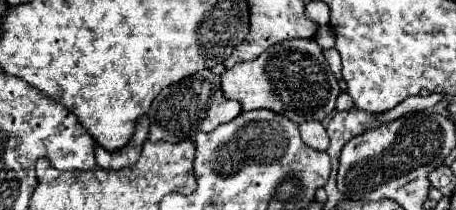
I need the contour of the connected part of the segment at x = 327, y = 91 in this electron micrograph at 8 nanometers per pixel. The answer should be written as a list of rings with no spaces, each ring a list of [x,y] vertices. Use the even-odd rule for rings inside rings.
[[[313,38],[285,40],[267,48],[253,62],[239,62],[225,70],[221,76],[225,98],[237,100],[243,110],[267,108],[277,114],[289,116],[295,124],[307,120],[325,120],[335,110],[335,100],[341,92],[323,50]]]

